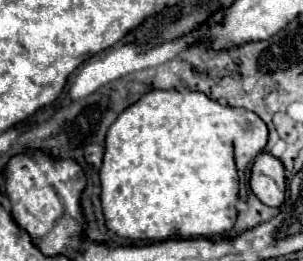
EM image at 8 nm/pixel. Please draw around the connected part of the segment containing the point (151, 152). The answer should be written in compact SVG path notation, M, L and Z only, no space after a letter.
M152 90L144 94L116 118L106 134L104 164L100 168L100 198L106 226L122 238L148 242L170 238L214 238L230 232L236 222L234 206L238 200L236 152L232 146L238 134L254 134L254 146L266 146L268 142L268 128L254 116L254 112L222 106L210 100L204 92L190 90L180 94L176 90Z

